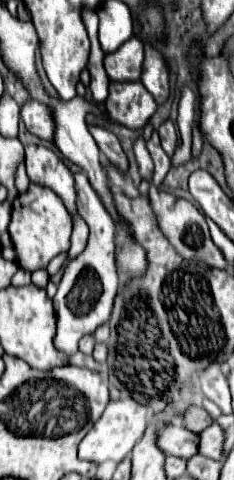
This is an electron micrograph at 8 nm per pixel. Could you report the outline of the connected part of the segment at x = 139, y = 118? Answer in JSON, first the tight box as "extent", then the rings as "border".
{"extent":[104,82,156,130],"border":[[[110,82],[110,94],[104,106],[114,122],[130,130],[144,128],[156,112],[156,102],[142,82]]]}

